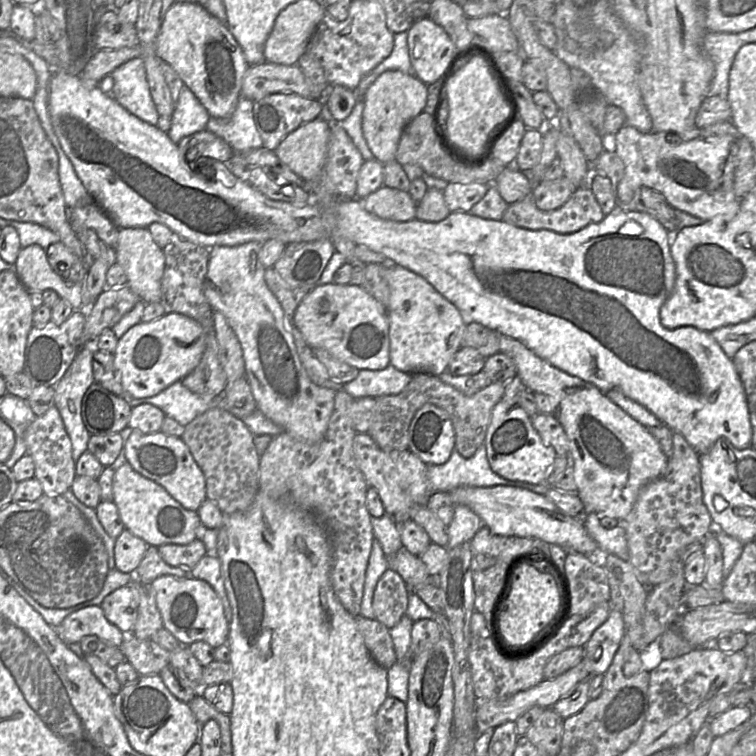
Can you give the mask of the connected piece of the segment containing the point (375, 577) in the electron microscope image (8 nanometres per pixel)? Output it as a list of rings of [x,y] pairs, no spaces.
[[[374,538],[366,569],[364,591],[359,615],[368,619],[375,619],[375,613],[372,607],[374,590],[377,582],[388,568],[388,558],[384,554],[379,541]]]

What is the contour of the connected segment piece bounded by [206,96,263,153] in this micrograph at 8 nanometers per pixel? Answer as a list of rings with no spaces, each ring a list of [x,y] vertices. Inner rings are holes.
[[[240,96],[233,113],[226,118],[210,117],[207,129],[223,138],[236,153],[262,148],[253,119],[253,101]]]

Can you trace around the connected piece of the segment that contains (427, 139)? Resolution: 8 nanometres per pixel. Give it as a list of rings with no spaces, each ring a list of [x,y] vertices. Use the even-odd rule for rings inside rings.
[[[422,112],[413,118],[403,129],[401,134],[396,156],[396,162],[400,165],[414,164],[423,169],[425,173],[435,178],[443,179],[449,183],[483,183],[494,184],[500,173],[506,166],[496,161],[489,161],[478,168],[465,167],[454,161],[441,148],[438,138],[432,127],[431,114]]]

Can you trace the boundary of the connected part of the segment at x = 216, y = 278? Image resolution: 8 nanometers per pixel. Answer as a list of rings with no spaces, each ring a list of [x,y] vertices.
[[[251,241],[237,246],[210,248],[203,284],[204,296],[213,311],[224,315],[241,345],[245,362],[245,378],[250,385],[258,410],[291,436],[308,443],[317,443],[326,433],[334,409],[336,392],[314,384],[302,367],[281,305],[264,280],[266,269],[258,260],[260,247],[260,243]]]

